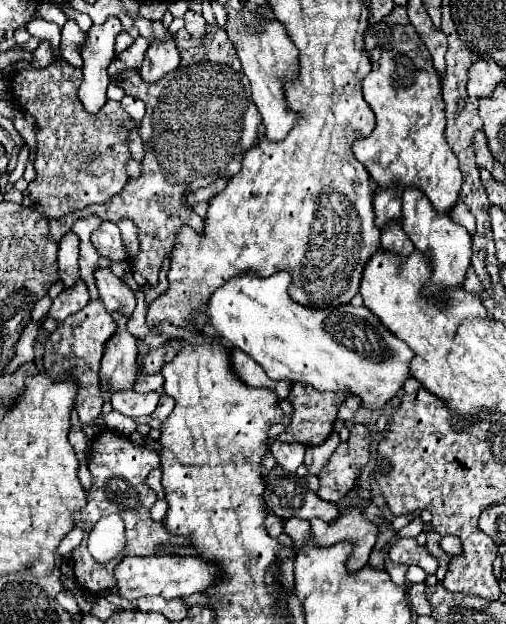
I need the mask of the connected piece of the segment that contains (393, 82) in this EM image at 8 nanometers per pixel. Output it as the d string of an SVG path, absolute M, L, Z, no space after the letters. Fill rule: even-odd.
M372 25L368 27L364 35L368 59L372 63L370 75L362 83L364 99L372 107L376 115L376 129L370 133L370 137L358 137L352 145L354 155L360 159L360 163L366 167L370 177L380 185L388 187L394 181L400 181L404 187L418 187L424 191L424 195L432 201L436 211L446 213L454 207L454 203L460 197L462 187L462 173L458 169L458 159L450 145L444 139L444 101L440 95L440 77L432 67L432 59L420 37L416 35L412 25Z

